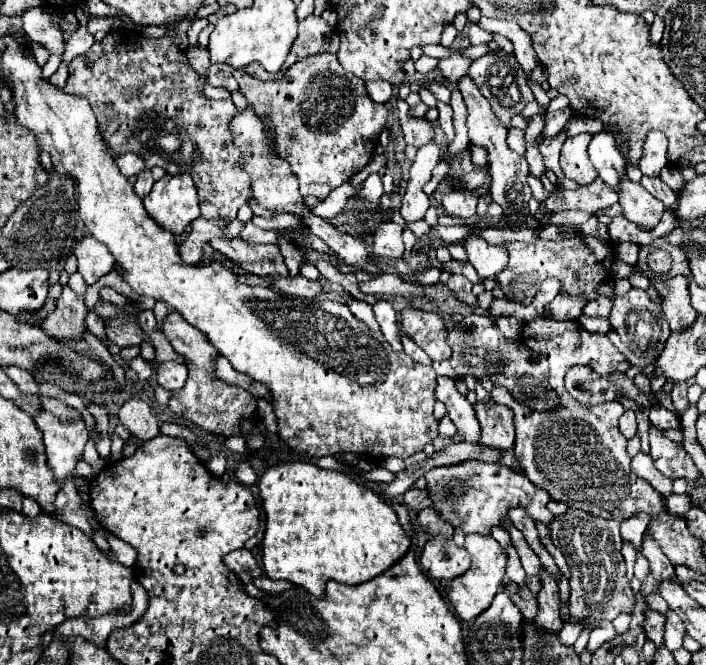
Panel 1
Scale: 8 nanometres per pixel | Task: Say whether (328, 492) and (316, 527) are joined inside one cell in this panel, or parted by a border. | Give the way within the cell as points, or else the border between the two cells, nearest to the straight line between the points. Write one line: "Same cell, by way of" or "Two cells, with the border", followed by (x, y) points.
Same cell, by way of (319, 508)

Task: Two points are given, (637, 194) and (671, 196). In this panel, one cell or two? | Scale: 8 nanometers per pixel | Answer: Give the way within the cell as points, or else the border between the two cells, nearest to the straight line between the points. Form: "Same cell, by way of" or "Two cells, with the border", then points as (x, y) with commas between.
Two cells, with the border (640, 184), (653, 197), (660, 199), (666, 205), (666, 209)

